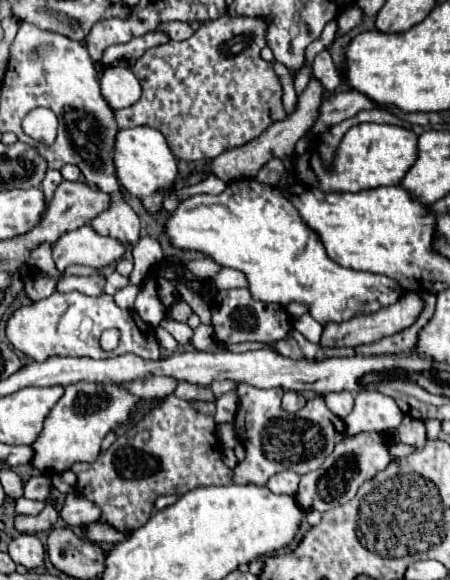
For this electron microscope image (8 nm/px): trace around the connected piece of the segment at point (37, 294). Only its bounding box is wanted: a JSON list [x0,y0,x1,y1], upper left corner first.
[25,276,57,302]

